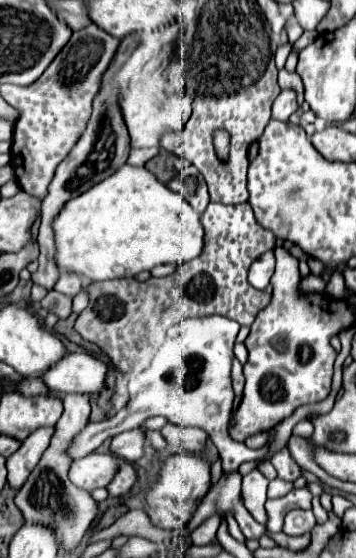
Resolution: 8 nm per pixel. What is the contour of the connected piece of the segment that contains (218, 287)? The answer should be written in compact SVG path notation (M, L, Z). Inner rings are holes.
M209 203L201 215L201 225L205 227L205 251L201 251L197 259L191 259L191 263L179 267L173 275L151 277L145 283L137 279L111 279L85 287L89 305L77 317L75 331L109 357L111 369L131 373L147 367L165 331L181 319L217 313L251 327L255 315L267 307L271 295L247 283L247 269L255 257L275 249L275 235L255 221L249 203Z

